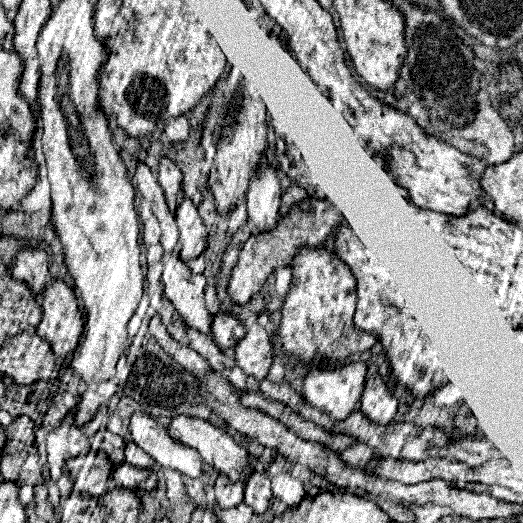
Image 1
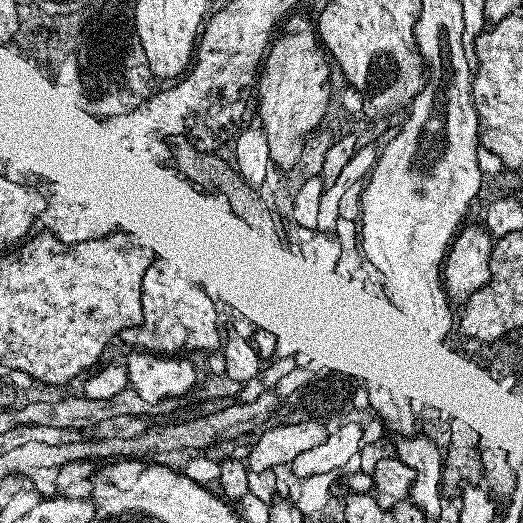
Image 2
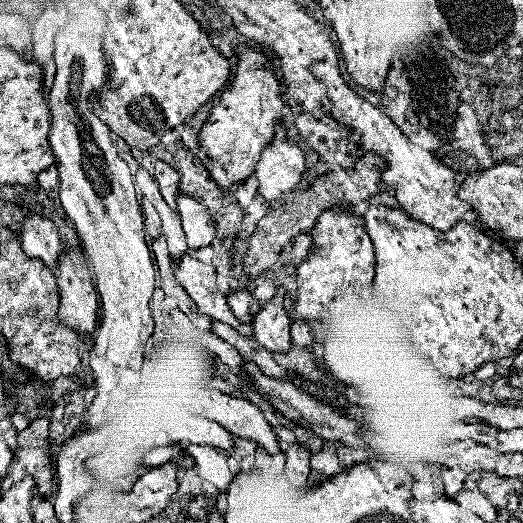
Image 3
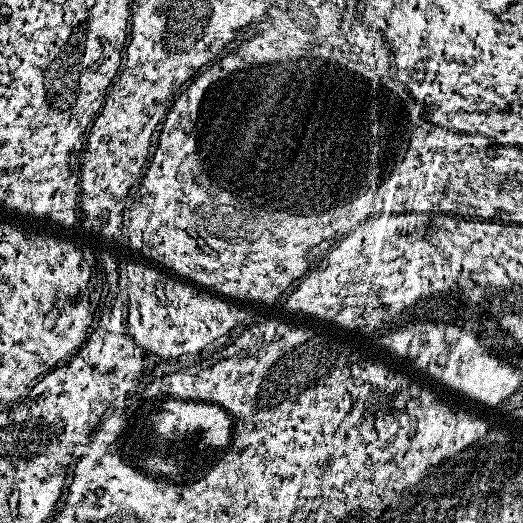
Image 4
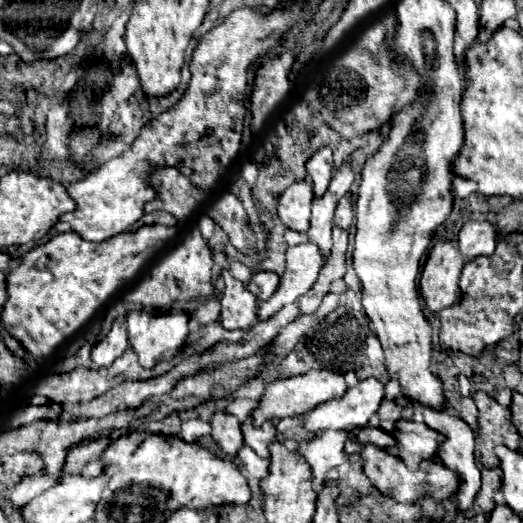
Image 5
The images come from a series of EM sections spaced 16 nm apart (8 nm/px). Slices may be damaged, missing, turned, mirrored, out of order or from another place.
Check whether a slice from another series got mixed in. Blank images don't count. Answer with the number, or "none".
4

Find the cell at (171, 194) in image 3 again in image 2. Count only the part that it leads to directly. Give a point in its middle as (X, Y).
(336, 158)

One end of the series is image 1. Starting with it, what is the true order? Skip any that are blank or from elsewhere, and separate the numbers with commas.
1, 2, 3, 5

